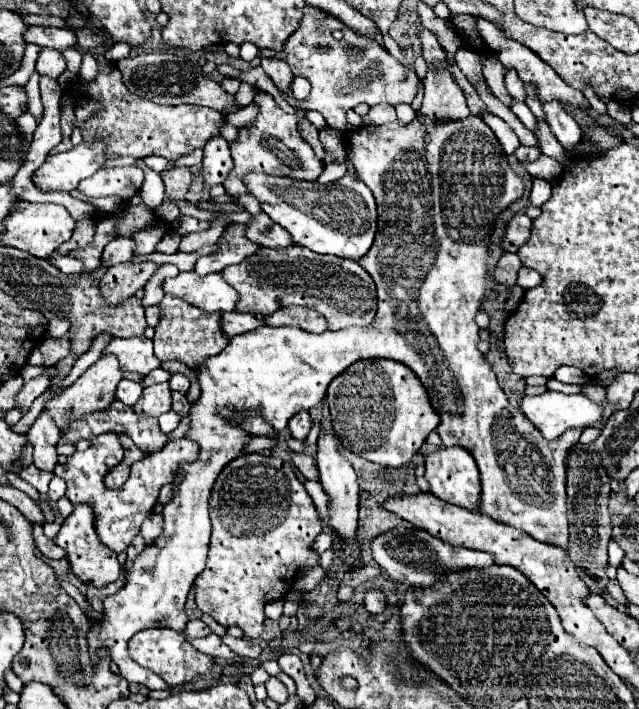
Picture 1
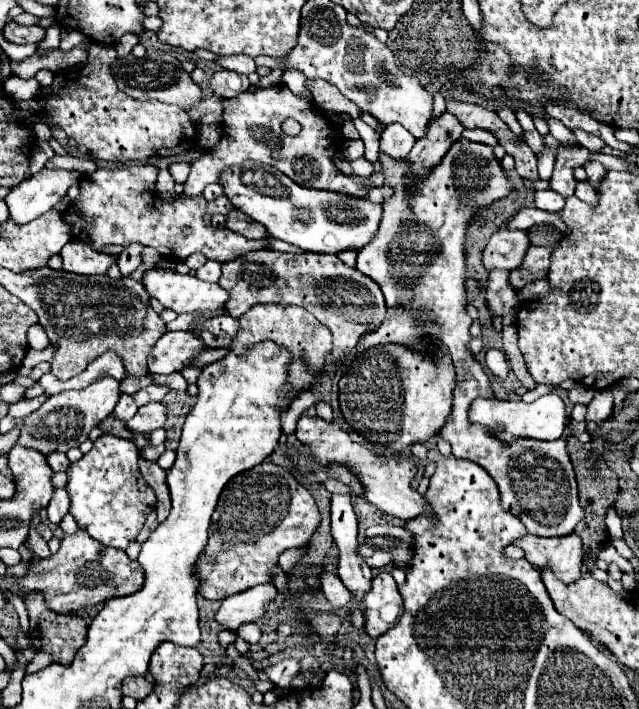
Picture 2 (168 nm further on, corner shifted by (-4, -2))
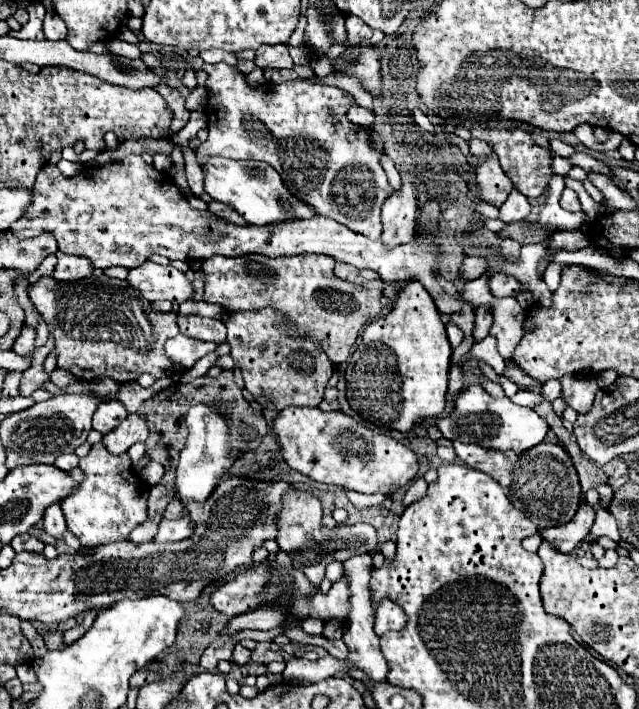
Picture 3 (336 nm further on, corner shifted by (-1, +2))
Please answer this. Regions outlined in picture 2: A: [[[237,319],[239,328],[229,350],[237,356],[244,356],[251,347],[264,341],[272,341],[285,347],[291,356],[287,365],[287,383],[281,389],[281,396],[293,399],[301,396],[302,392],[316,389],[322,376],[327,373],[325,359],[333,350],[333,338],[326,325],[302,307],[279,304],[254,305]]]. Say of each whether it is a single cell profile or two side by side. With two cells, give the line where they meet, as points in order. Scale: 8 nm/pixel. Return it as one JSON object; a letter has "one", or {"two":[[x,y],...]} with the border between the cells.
{"A":"one"}

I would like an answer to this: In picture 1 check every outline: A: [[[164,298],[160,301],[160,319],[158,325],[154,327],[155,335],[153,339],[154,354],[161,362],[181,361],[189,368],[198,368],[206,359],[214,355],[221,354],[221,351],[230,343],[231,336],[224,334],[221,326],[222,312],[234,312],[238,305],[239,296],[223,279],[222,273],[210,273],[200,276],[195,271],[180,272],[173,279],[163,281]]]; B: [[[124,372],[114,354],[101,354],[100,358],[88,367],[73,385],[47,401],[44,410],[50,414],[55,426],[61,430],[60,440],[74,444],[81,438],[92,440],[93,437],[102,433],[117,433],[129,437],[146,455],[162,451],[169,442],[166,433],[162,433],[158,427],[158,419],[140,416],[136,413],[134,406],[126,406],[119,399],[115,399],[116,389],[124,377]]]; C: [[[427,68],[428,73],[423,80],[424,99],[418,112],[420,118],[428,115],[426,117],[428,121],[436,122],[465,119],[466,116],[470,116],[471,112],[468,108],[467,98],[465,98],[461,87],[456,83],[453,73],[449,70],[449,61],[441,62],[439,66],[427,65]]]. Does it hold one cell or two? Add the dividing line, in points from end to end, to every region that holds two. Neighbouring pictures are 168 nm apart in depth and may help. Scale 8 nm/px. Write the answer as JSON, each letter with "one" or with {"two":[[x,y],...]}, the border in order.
{"A":{"two":[[165,294],[171,293],[181,297],[207,312],[221,312]]},"B":{"two":[[114,398],[105,409],[93,410],[78,419],[74,419],[61,430]]},"C":"one"}

